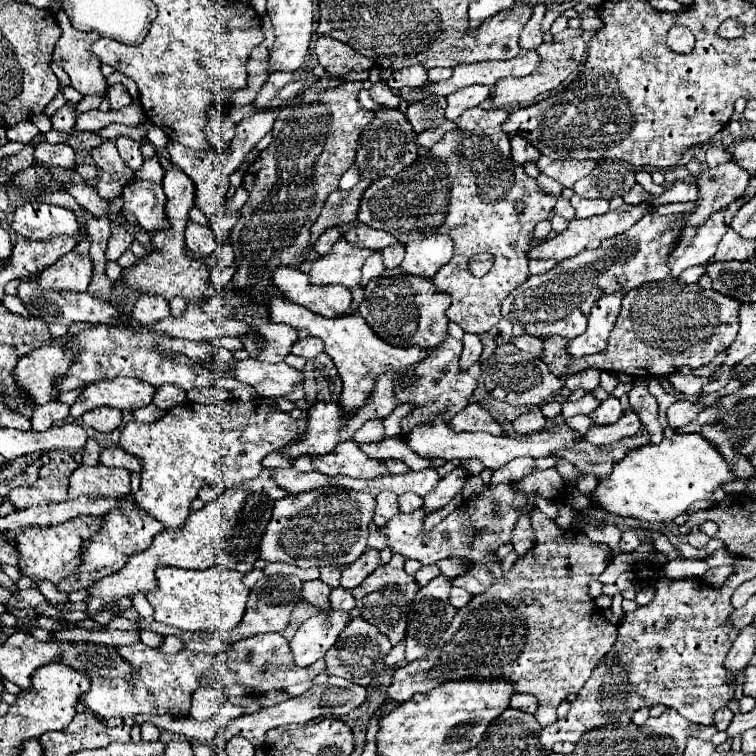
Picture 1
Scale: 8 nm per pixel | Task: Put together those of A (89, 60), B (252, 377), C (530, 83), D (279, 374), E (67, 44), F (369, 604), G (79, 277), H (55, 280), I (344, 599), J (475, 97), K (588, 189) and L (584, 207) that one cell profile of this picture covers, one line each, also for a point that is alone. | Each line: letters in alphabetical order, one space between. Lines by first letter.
A E
B D
C
F
G H
I
J
K
L

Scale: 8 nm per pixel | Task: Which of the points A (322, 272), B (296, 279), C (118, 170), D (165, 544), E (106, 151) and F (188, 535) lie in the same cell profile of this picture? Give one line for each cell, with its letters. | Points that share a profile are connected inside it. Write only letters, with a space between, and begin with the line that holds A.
A
B
C E
D F

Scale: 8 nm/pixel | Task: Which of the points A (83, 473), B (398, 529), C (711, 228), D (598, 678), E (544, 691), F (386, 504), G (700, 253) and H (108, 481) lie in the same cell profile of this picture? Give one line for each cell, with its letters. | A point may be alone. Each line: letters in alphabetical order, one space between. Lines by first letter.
A H
B
C G
D
E
F

